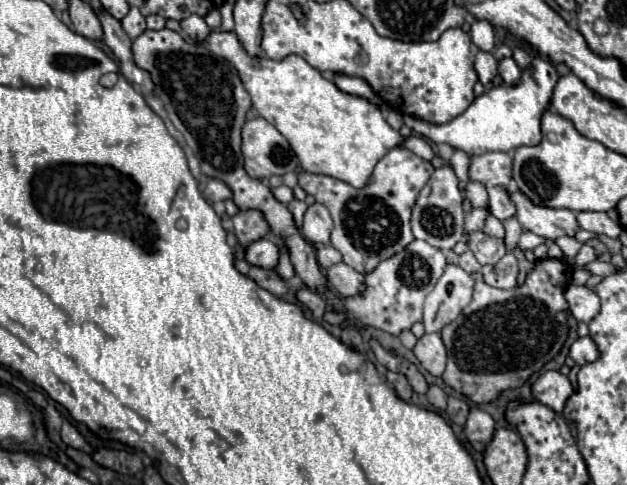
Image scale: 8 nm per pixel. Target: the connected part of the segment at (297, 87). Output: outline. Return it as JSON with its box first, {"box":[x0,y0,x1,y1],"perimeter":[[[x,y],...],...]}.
{"box":[202,30,402,188],"perimeter":[[[212,30],[208,42],[202,42],[216,56],[226,58],[236,70],[252,98],[258,116],[272,122],[286,136],[302,170],[312,174],[328,174],[356,188],[370,182],[376,162],[394,146],[402,144],[402,136],[388,126],[380,108],[372,102],[340,92],[334,82],[322,78],[304,58],[290,54],[282,60],[250,56],[234,32]]]}

